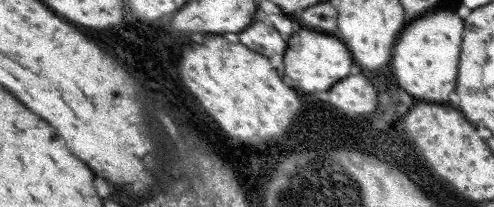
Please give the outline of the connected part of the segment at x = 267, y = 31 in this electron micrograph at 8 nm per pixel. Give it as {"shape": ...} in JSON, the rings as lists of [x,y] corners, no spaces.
{"shape":[[[253,21],[238,34],[238,41],[249,50],[263,54],[269,60],[273,56],[281,58],[286,41],[284,38],[281,40],[280,35],[269,24],[266,25],[263,21]]]}

